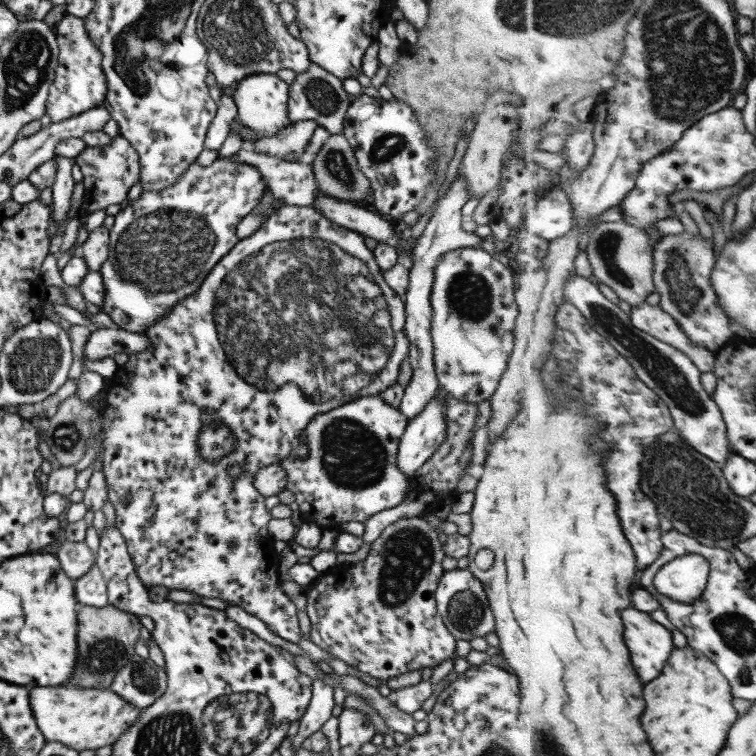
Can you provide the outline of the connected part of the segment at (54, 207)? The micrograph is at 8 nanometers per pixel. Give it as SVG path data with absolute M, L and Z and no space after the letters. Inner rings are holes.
M54 155L55 162L57 162L57 169L55 169L55 178L51 187L51 206L50 212L53 221L56 223L53 236L57 234L58 225L66 218L66 213L69 210L69 200L71 196L71 189L74 181L71 178L71 166L74 163L65 157Z

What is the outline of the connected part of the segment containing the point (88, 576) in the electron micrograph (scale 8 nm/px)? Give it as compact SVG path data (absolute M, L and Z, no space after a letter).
M95 563L81 578L73 580L73 592L79 606L104 607L108 604L105 579Z

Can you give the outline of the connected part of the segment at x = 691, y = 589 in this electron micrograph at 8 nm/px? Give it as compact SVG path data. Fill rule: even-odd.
M689 554L663 565L653 584L673 600L692 603L705 592L709 577L709 562L699 554Z

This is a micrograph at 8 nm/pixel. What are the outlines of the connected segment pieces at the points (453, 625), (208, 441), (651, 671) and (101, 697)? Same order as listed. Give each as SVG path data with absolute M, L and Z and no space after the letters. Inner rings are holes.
M467 569L443 571L434 590L436 611L455 640L471 640L493 631L493 615L481 583Z
M212 423L209 426L203 426L199 436L197 436L197 453L205 459L205 461L217 461L221 459L225 453L233 451L233 443L235 436L231 434L231 430L220 423Z
M633 606L623 612L625 642L633 652L633 666L643 684L655 680L663 672L676 648L671 631L651 616Z
M38 686L29 689L29 706L39 732L46 742L55 741L82 750L96 750L113 743L139 715L135 708L111 689Z

